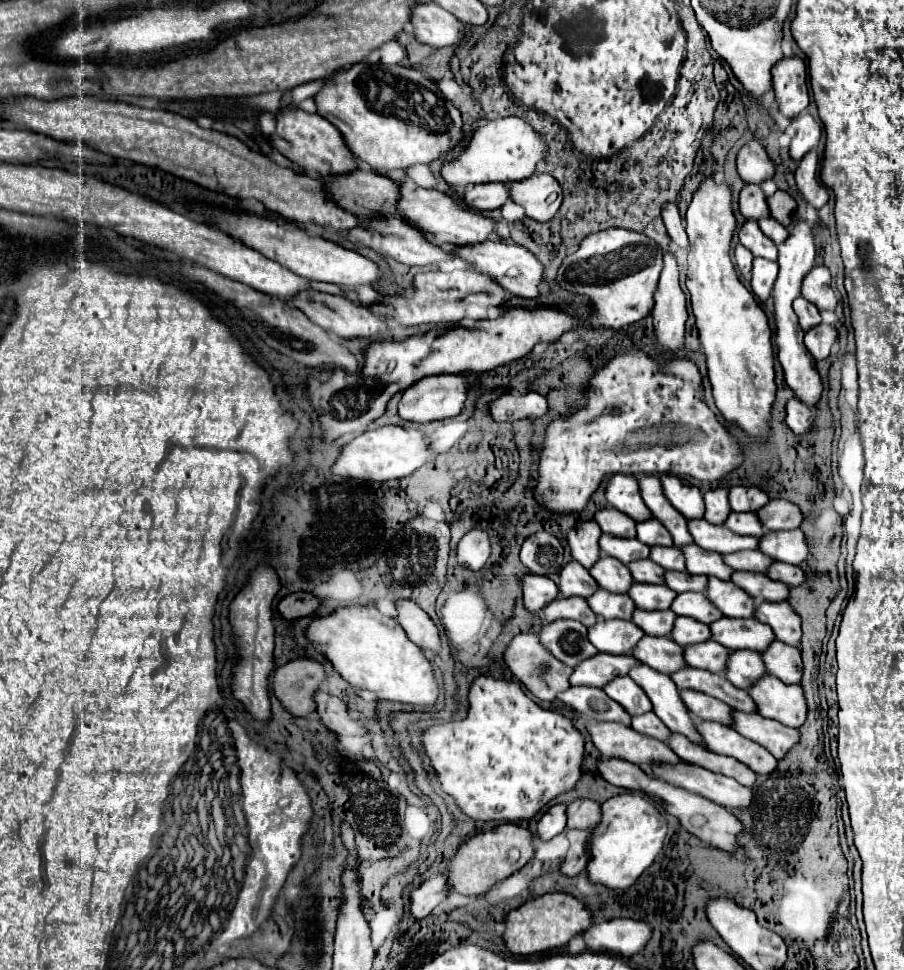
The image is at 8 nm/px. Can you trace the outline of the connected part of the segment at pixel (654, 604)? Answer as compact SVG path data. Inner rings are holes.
M638 582L632 584L628 594L640 610L668 610L670 602L676 598L676 592L670 590L668 586L638 584Z

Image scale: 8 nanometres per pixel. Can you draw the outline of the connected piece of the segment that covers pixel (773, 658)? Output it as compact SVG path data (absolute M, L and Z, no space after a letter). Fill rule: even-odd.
M772 642L766 652L762 652L768 674L780 678L784 684L800 684L802 680L802 656L800 650L784 642Z

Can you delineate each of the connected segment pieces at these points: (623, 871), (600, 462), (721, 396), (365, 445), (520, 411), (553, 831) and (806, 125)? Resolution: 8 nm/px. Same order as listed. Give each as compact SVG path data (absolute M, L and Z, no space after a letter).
M624 792L602 802L600 808L602 818L590 834L590 862L586 864L586 872L594 884L612 890L626 890L662 850L668 826L646 796L626 796Z
M640 348L616 354L590 376L584 404L574 410L572 416L556 418L546 426L546 438L538 460L538 484L532 490L534 500L538 506L556 514L582 512L590 496L598 490L602 478L608 474L676 474L698 476L702 482L722 480L726 474L742 466L744 456L738 440L722 422L718 422L714 412L702 400L702 394L702 374L690 358L672 358L658 364Z
M706 178L686 212L686 232L690 240L688 278L692 312L704 346L706 364L710 364L710 384L718 410L728 422L740 424L750 436L766 436L772 402L776 396L772 332L764 310L752 292L738 280L730 260L732 234L736 218L732 212L732 194L726 182Z
M380 426L374 430L366 430L364 434L352 438L348 444L340 448L336 462L332 464L332 474L342 478L360 478L370 482L396 480L412 474L418 466L430 462L434 456L428 452L428 438L422 436L414 428L402 426Z
M534 390L522 396L506 392L488 404L488 412L496 422L514 422L520 418L534 418L534 416L540 418L546 414L546 410L548 410L546 398Z
M558 804L546 810L546 814L542 814L542 818L538 820L538 828L534 830L534 836L538 840L552 840L554 836L558 836L564 828L566 828L566 806Z
M802 112L790 122L786 134L790 134L788 154L792 156L792 160L798 162L808 150L812 150L820 142L822 132L820 132L820 124L808 112Z

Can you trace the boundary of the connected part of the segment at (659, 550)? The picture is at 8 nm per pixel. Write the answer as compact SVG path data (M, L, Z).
M652 546L650 558L656 564L660 564L662 568L666 568L666 570L686 570L686 566L684 566L684 554L680 554L680 548L676 548L676 546L672 546L672 548Z

